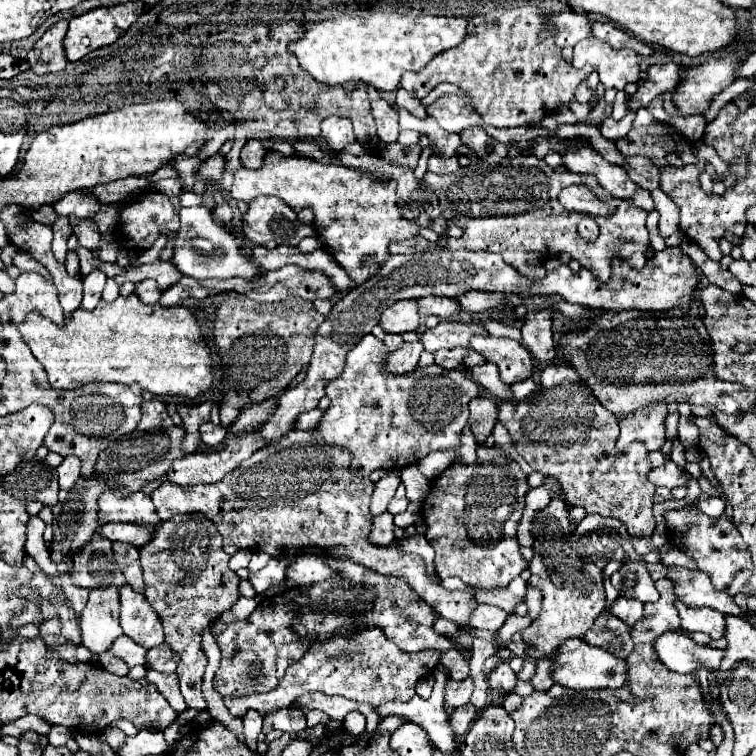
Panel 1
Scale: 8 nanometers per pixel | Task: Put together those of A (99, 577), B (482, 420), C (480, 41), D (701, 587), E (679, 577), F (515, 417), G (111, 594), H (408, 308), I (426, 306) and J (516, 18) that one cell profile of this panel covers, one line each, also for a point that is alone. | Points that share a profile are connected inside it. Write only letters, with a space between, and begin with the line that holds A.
A
B
C J
D E
F
G
H
I

